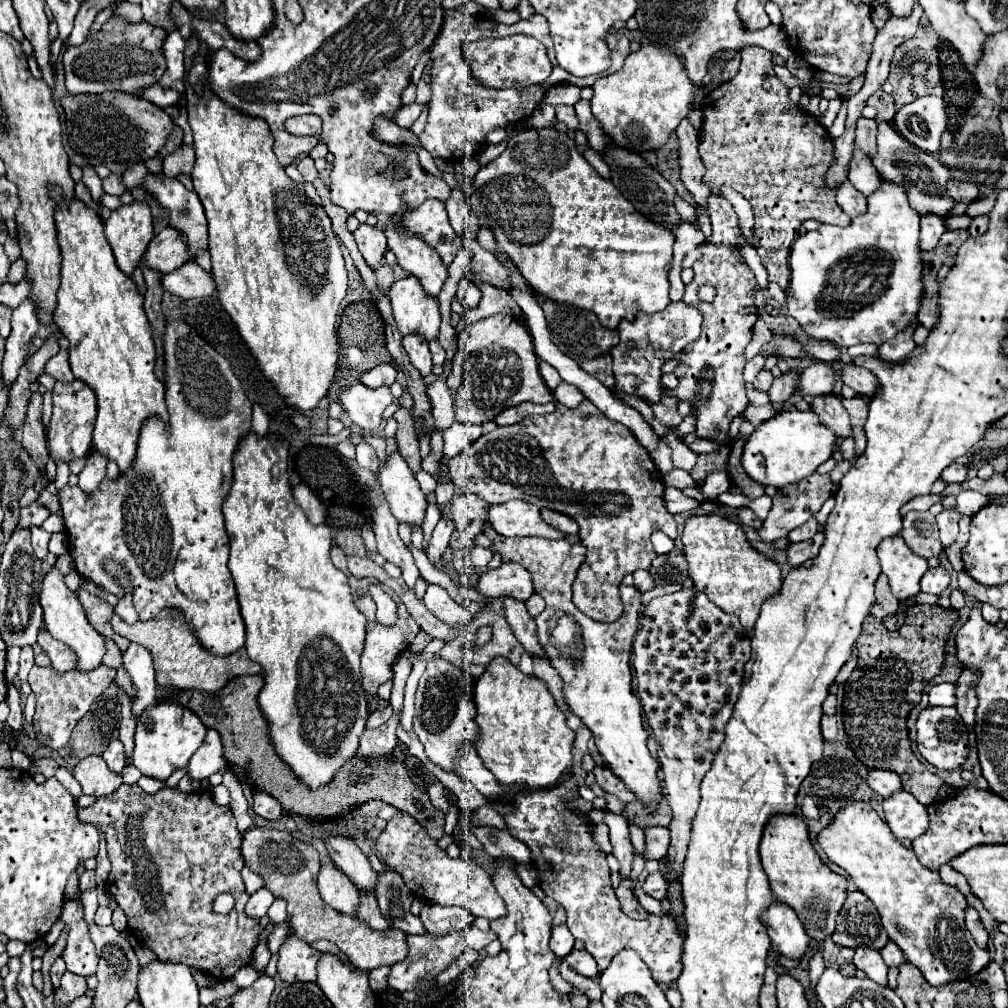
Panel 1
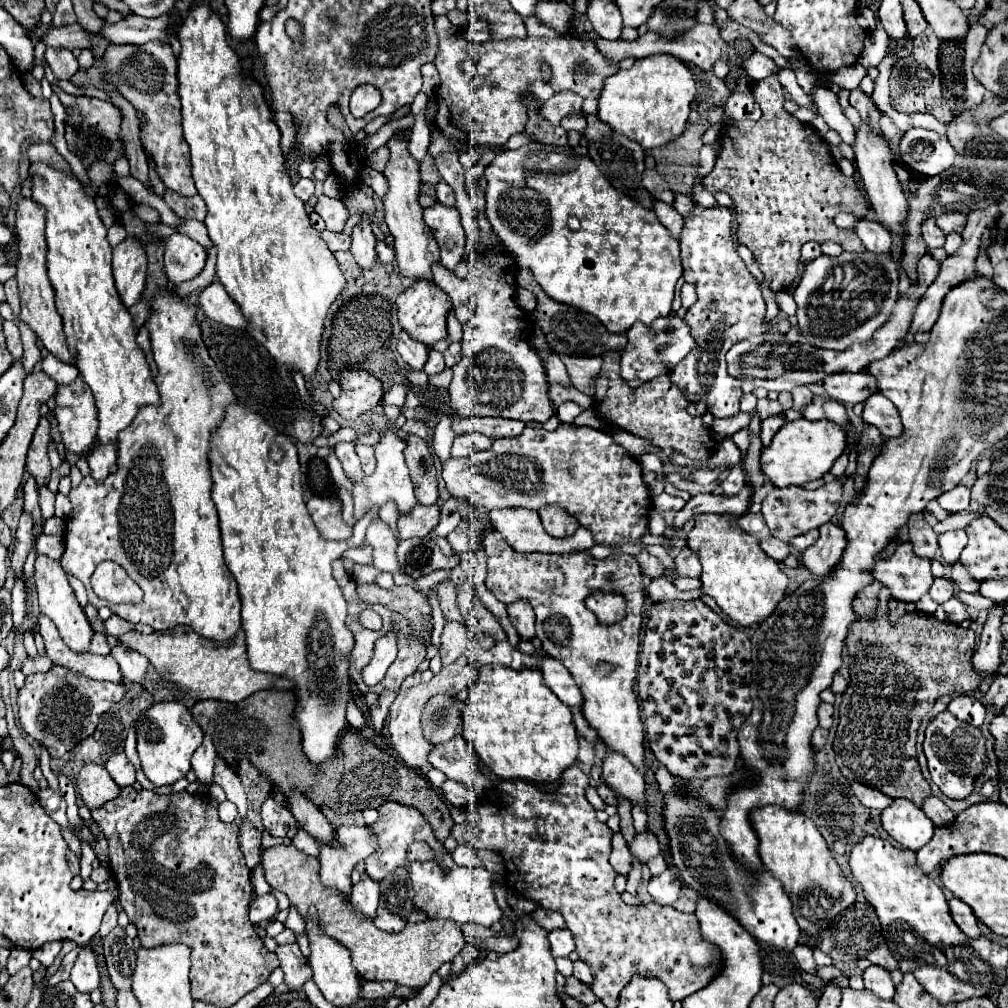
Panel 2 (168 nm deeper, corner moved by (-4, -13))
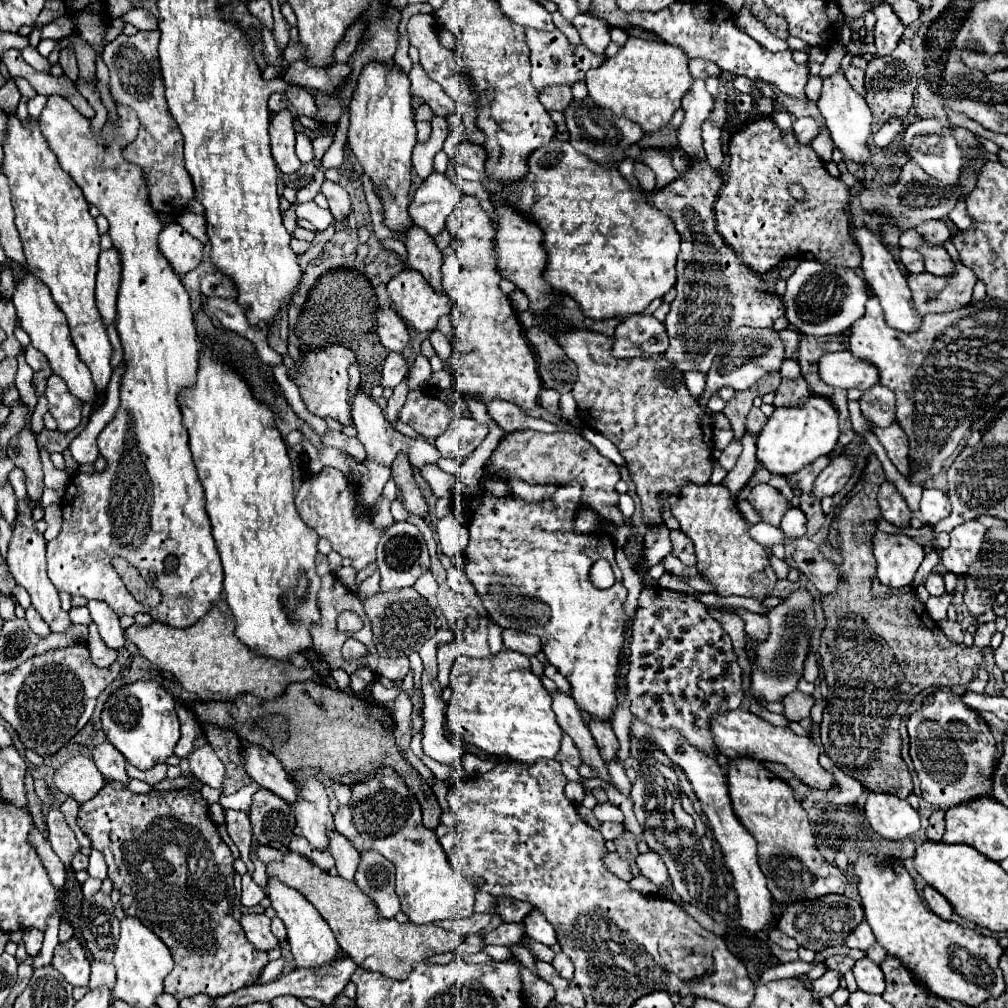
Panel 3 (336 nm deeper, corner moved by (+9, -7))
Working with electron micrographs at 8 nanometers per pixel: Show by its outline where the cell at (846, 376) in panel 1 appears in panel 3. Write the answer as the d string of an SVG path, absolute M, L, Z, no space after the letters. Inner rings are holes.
M893 422L889 428L873 426L873 434L879 438L879 442L887 450L887 454L889 454L891 462L897 466L897 470L903 476L907 476L907 468L909 468L909 446L907 446L907 436L901 430L901 426L897 422Z

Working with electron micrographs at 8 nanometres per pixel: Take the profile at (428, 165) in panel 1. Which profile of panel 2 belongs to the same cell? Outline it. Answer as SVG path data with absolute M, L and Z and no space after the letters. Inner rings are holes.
M420 110L416 116L414 116L414 126L412 126L412 136L410 136L410 144L408 144L408 150L410 154L416 158L416 160L424 160L426 152L428 152L428 142L430 142L430 128L428 128L428 122L426 122L426 110Z

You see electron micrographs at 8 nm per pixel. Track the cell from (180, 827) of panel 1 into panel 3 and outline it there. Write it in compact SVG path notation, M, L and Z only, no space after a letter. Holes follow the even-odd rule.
M107 782L95 798L79 808L77 816L77 824L93 840L93 848L105 856L109 878L121 894L119 902L125 914L143 922L171 948L175 968L165 980L165 992L177 1000L195 994L225 996L253 984L267 964L267 954L259 954L259 950L247 942L241 924L233 918L233 854L219 836L217 824L209 818L209 804L199 796L201 792L191 788L131 794L121 782Z

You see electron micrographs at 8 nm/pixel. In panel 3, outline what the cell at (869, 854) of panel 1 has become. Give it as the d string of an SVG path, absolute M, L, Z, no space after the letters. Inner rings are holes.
M861 854L859 860L853 864L853 870L857 876L857 890L863 900L865 920L871 926L877 942L887 950L889 956L897 958L915 978L923 980L925 988L931 994L943 1000L961 1000L971 1006L979 1006L987 998L1003 994L1005 982L1003 982L1003 972L999 968L999 956L1003 954L1003 948L999 946L999 942L991 936L981 936L971 928L963 928L955 922L945 922L939 916L935 916L925 906L925 900L919 896L915 880L905 870L901 858Z

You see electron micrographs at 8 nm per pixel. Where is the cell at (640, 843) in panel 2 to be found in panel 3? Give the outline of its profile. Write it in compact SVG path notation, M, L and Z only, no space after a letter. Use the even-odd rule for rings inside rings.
M603 822L601 824L601 834L605 840L615 840L623 832L625 832L625 824L619 824L619 822Z

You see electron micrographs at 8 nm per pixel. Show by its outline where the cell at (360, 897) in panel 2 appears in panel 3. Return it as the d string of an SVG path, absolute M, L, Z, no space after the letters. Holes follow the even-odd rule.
M335 832L335 840L331 840L331 854L333 854L335 862L337 862L335 868L337 868L339 876L345 878L345 880L353 880L355 872L357 872L357 868L361 864L361 860L359 860L361 854L349 844L349 840L345 840L337 832Z

